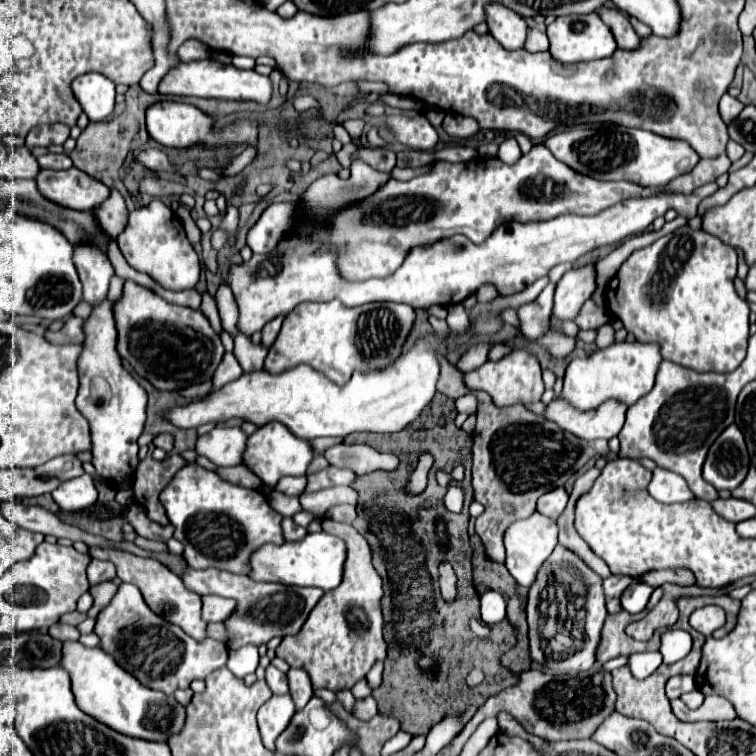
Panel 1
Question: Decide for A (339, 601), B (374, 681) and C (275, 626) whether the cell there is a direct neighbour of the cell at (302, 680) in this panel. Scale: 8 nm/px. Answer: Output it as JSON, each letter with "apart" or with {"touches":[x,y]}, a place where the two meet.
{"A":{"touches":[307,672]},"B":"apart","C":"apart"}

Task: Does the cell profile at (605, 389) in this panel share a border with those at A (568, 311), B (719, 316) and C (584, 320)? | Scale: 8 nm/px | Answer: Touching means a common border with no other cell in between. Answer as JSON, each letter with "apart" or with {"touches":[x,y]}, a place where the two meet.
{"A":"apart","B":{"touches":[654,343]},"C":"apart"}

